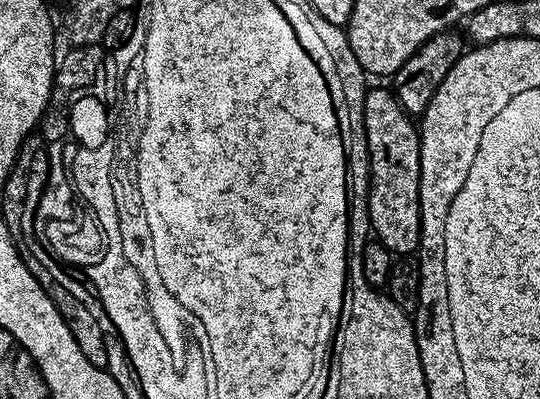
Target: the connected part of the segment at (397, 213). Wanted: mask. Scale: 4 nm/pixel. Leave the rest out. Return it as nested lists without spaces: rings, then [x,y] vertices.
[[[372,87],[368,91],[365,102],[363,103],[363,125],[365,126],[365,134],[367,135],[367,149],[369,150],[369,158],[371,159],[371,185],[369,186],[369,194],[367,195],[367,213],[371,219],[371,232],[376,236],[378,243],[387,247],[387,251],[396,257],[410,256],[418,249],[419,246],[419,175],[421,174],[421,150],[419,149],[419,130],[416,121],[407,115],[407,112],[397,102],[394,91],[390,87],[375,88]]]

